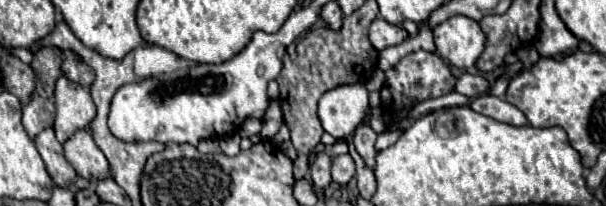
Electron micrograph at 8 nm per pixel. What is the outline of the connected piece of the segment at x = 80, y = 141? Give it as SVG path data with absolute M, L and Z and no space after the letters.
M87 128L77 130L65 144L65 158L67 162L75 168L75 172L79 176L83 176L89 182L97 182L103 180L107 176L111 176L109 170L109 162L103 156L103 152L97 148L97 144L93 142L93 136Z

